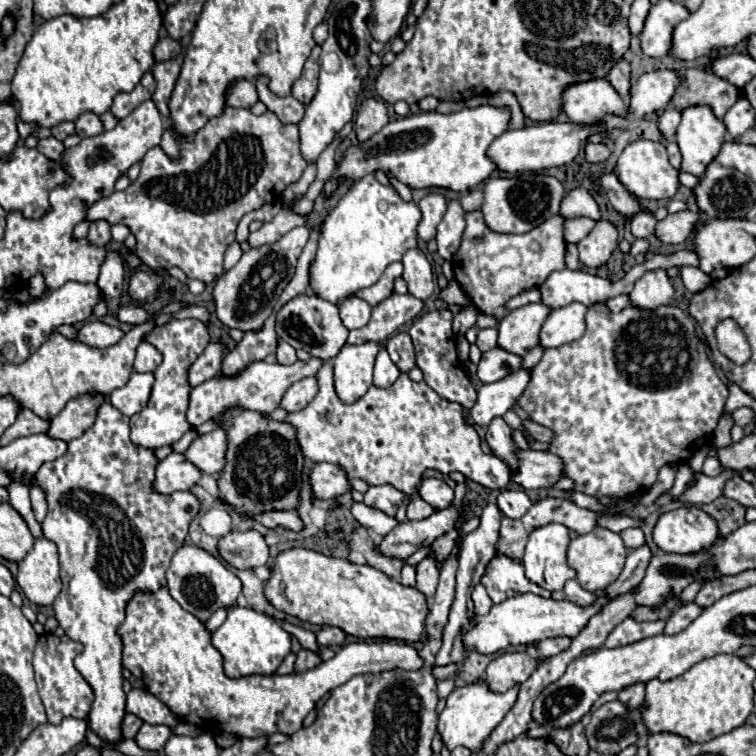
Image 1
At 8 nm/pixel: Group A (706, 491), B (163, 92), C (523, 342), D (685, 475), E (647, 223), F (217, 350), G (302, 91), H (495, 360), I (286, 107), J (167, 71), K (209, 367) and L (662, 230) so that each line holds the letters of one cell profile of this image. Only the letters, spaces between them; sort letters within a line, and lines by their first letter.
A
B J
C
D
E
F K
G
H
I
L

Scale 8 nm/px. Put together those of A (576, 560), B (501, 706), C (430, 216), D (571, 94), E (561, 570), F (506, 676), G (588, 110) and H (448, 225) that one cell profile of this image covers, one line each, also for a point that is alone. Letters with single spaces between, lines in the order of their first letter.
A
B
C
D G
E
F
H

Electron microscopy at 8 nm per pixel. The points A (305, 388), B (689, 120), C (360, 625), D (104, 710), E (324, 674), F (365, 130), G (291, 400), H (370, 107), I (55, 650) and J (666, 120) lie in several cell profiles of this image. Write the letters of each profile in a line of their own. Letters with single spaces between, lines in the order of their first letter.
A G
B
C
D
E
F H
I
J

